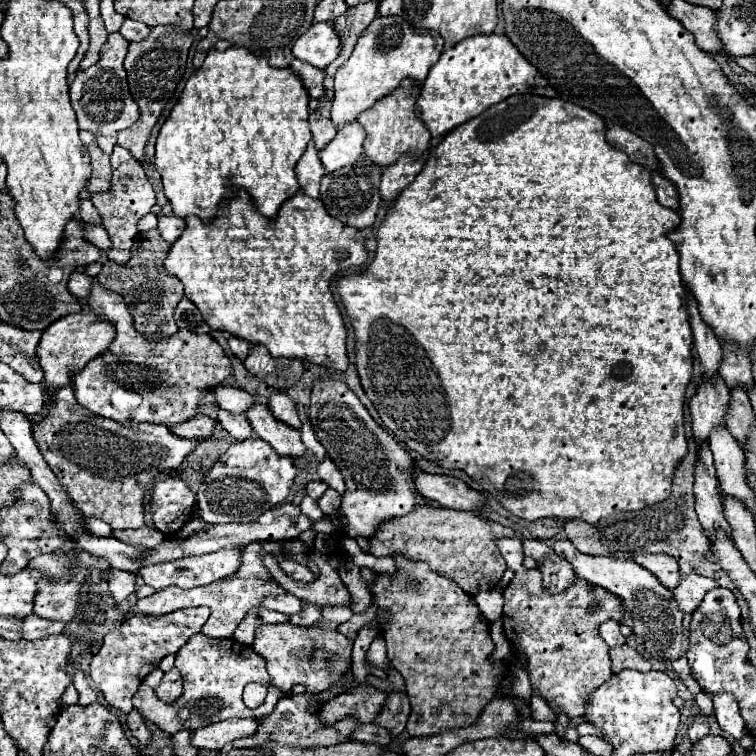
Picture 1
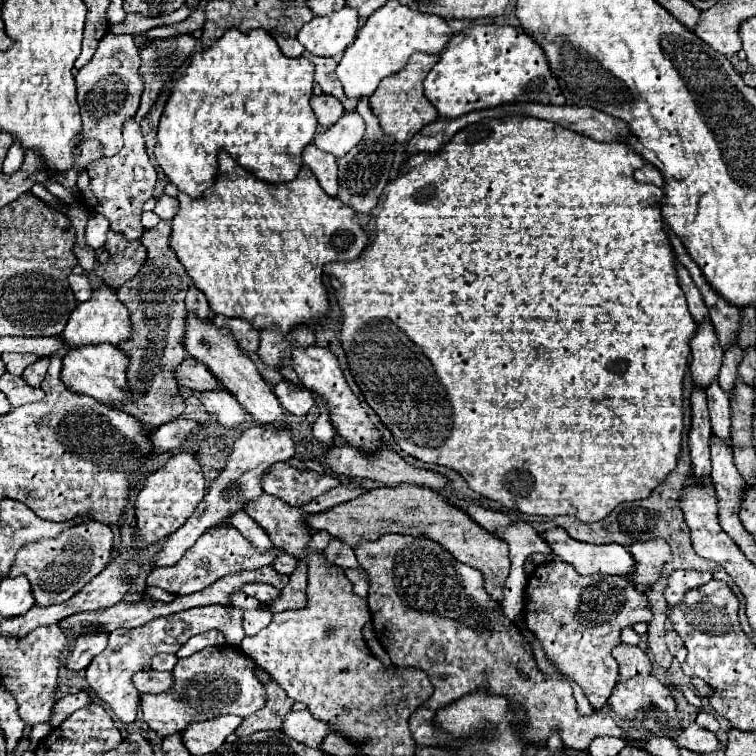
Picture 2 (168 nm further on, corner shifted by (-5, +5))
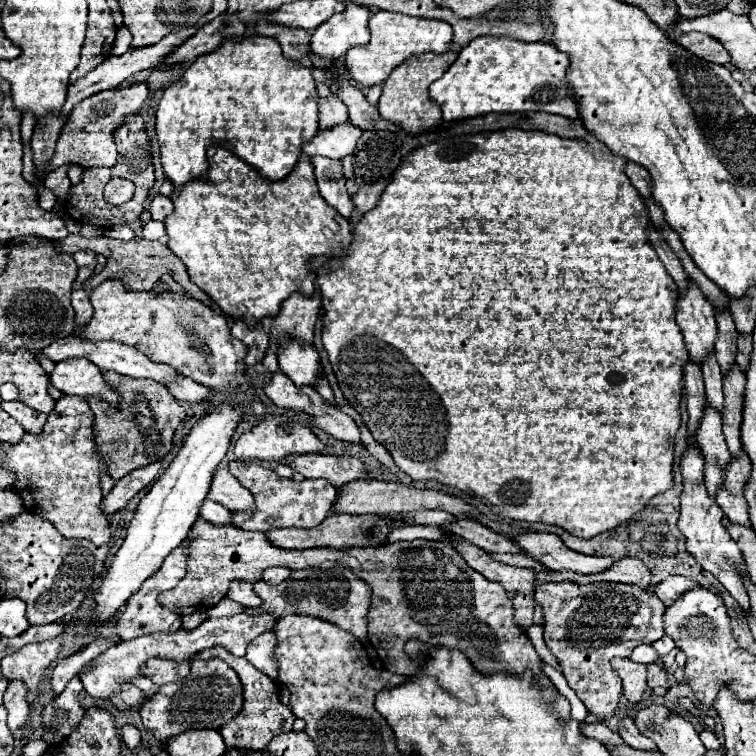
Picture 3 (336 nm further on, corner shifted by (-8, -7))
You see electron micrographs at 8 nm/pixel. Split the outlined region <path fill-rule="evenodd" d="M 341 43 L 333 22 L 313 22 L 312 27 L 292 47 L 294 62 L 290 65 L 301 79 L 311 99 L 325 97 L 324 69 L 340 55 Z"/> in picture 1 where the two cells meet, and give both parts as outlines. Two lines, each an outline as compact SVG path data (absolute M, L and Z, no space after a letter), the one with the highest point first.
M313 22L312 27L296 40L291 53L294 58L324 70L340 51L341 43L333 22Z
M294 58L294 62L290 65L293 72L297 77L301 79L301 84L311 99L319 99L325 97L323 80L325 79L324 70L320 70L317 67L312 67L309 63L304 63L299 59Z

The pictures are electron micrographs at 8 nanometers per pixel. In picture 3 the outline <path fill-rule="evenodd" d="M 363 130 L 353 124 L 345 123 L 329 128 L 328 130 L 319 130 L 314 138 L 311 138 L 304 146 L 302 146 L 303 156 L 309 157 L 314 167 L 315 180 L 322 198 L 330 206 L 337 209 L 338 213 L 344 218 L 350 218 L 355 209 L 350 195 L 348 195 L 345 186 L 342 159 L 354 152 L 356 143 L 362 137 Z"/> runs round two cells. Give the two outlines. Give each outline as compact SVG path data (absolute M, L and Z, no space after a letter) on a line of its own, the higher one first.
M349 123L340 124L328 130L319 130L314 138L302 146L303 156L320 156L342 161L354 152L362 134L363 130Z
M309 157L314 167L315 180L322 198L337 209L344 218L350 218L355 209L345 186L343 164L341 160L325 157Z

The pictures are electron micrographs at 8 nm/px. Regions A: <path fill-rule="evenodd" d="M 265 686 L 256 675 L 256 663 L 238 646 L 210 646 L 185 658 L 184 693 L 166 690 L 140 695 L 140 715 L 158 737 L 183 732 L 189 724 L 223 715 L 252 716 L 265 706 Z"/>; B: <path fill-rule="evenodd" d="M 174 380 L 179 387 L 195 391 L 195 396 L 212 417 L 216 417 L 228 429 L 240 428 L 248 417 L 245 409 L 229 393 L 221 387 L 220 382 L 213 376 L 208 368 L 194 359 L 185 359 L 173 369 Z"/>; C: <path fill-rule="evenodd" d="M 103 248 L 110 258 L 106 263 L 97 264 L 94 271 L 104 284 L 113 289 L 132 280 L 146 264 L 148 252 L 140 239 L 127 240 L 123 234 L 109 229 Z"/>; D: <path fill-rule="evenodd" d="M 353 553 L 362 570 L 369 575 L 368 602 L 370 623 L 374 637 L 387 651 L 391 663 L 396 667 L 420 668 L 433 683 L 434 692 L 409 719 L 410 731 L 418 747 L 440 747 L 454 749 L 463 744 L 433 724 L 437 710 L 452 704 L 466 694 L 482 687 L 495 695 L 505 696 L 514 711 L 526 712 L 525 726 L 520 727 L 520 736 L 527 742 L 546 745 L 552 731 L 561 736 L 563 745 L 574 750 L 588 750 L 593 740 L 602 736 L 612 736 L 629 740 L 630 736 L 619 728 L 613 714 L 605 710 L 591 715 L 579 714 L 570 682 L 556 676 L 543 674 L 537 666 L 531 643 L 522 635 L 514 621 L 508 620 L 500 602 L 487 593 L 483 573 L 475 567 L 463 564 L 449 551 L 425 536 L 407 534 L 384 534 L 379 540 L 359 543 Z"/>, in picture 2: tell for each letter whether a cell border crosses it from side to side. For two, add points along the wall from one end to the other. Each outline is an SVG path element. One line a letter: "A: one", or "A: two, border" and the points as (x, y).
A: one
B: two, border (221, 387), (207, 388), (194, 390)
C: one
D: one

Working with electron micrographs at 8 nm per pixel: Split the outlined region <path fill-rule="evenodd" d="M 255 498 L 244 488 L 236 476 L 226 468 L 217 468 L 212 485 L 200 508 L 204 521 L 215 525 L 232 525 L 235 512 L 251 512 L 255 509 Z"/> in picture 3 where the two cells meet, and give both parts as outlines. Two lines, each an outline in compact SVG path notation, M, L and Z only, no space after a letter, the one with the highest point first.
M217 468L214 472L207 498L233 513L251 512L256 506L252 492L244 488L236 476L226 468Z
M207 497L204 499L200 508L200 515L204 521L215 525L232 525L234 513L230 512L228 508L209 500Z

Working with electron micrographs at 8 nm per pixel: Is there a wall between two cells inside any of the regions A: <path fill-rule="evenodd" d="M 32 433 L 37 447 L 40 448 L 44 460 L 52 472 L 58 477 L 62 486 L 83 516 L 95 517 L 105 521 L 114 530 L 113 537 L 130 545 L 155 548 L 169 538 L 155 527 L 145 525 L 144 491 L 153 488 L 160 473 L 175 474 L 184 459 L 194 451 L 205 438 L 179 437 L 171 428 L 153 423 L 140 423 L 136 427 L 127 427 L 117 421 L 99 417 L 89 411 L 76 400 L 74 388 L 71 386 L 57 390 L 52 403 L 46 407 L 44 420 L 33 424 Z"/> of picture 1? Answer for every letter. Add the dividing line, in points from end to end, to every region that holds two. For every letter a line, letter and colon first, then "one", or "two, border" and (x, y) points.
A: two, border (144, 525), (138, 528), (114, 530)

